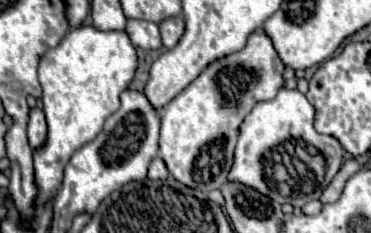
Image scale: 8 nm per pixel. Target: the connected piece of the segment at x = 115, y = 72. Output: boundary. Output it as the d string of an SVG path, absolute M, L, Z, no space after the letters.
M94 25L72 27L68 31L68 35L54 49L46 51L40 57L38 77L40 77L40 85L44 91L42 105L44 105L44 113L46 113L46 121L48 121L48 139L42 149L34 151L34 173L36 173L36 183L40 187L38 207L46 199L52 199L56 195L60 181L62 181L64 165L68 163L72 153L76 149L80 149L82 145L90 143L102 131L104 121L112 113L118 111L120 95L122 95L122 91L126 91L130 87L130 83L136 75L136 69L138 69L138 55L136 55L136 47L132 45L128 33L126 31L100 31L100 29L94 29Z

